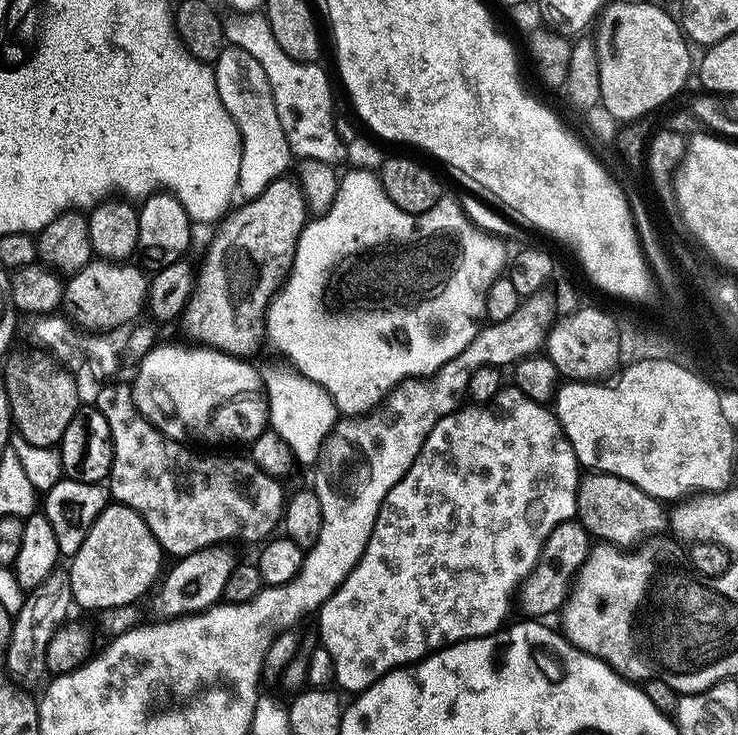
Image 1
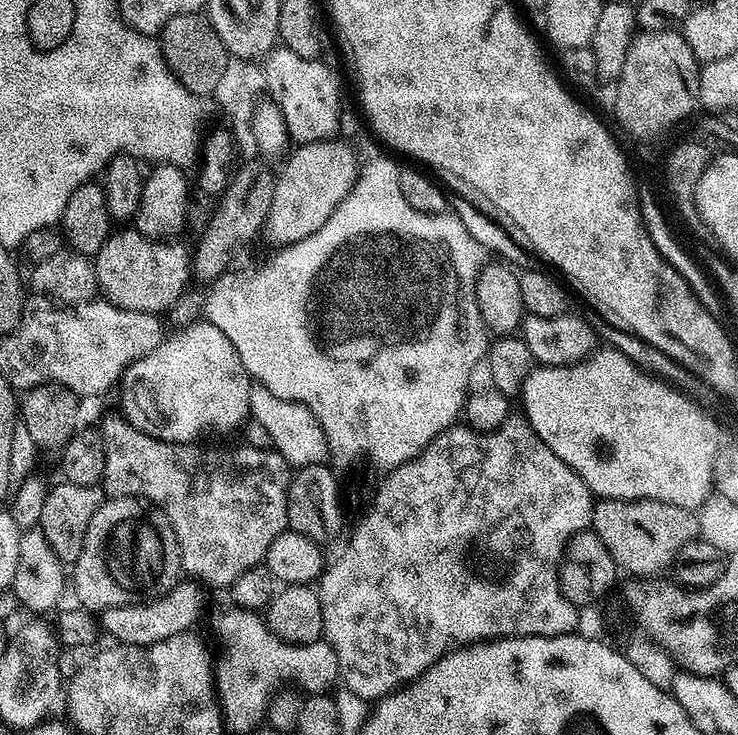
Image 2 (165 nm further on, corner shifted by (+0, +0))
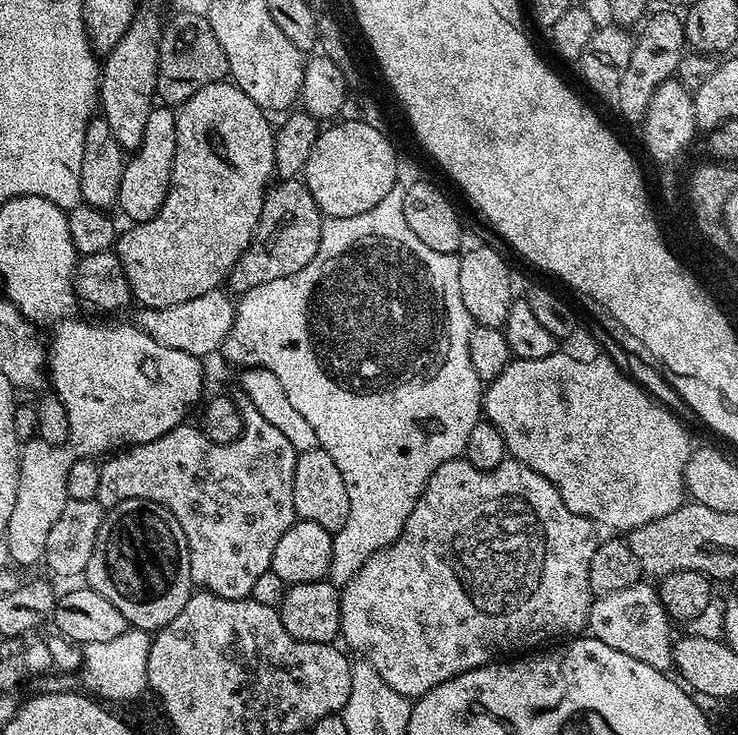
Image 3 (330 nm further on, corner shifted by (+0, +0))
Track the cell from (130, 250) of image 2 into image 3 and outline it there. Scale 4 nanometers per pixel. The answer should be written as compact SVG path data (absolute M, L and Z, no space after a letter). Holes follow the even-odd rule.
M221 82L202 86L198 94L191 96L184 104L179 105L176 112L176 153L172 163L172 184L168 187L168 193L164 199L164 205L154 214L154 218L141 220L133 223L132 228L128 228L119 233L118 239L114 245L114 251L126 278L130 282L132 299L138 305L144 308L169 308L178 306L182 302L190 302L190 298L205 296L207 292L217 291L227 281L228 273L240 255L246 250L246 246L251 242L254 230L260 221L262 206L264 205L265 195L273 183L274 173L276 171L276 159L274 158L274 138L276 137L273 125L268 125L265 109L260 108L242 91L234 82Z

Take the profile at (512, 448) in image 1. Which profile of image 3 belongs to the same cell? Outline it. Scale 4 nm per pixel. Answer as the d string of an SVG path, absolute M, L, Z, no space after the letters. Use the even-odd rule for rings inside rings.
M457 458L442 462L434 474L424 483L415 506L404 523L399 538L387 548L376 552L359 568L343 585L340 594L340 636L354 651L359 659L368 664L398 694L409 698L419 698L427 694L434 686L446 682L455 676L461 676L475 668L491 664L503 652L516 654L519 648L532 648L543 640L552 640L555 636L572 638L585 631L588 623L588 612L593 602L592 591L588 585L590 578L590 558L598 543L597 529L593 521L586 516L572 512L566 506L562 494L542 474L518 460L505 458L497 468L475 468L466 458Z

